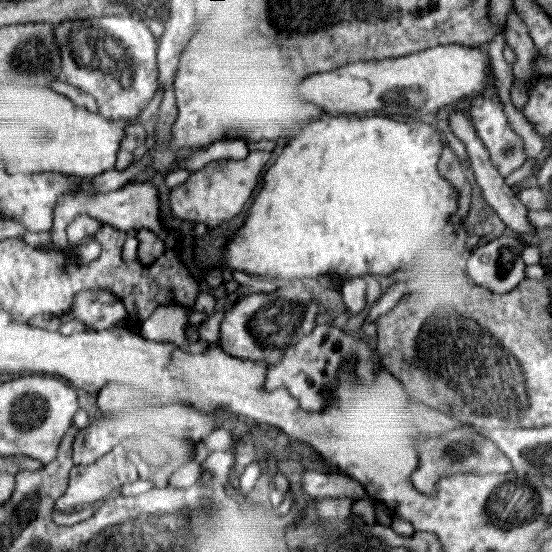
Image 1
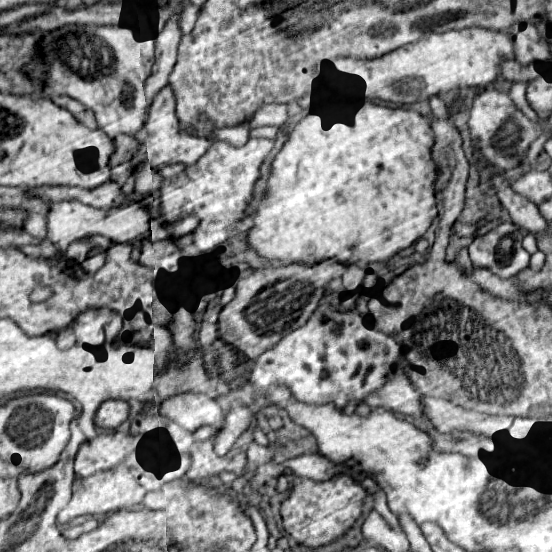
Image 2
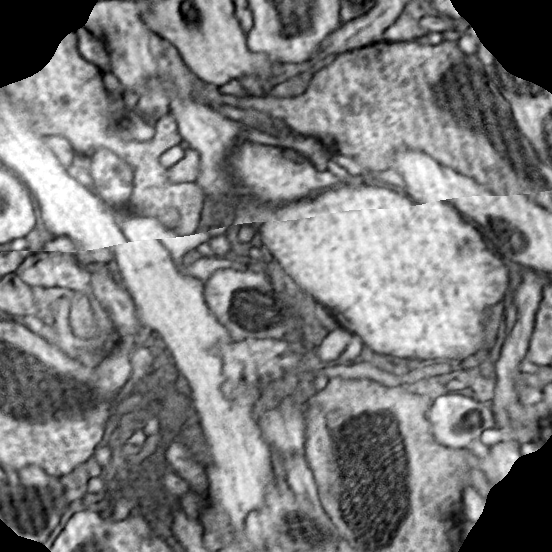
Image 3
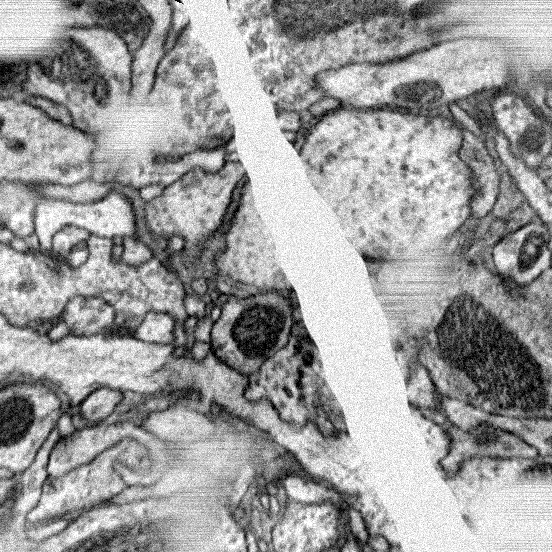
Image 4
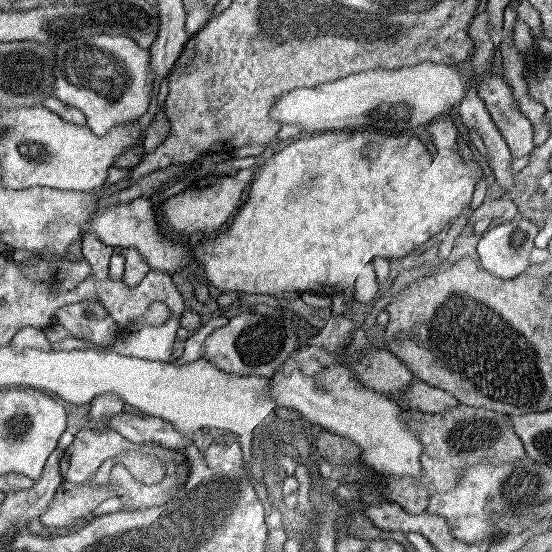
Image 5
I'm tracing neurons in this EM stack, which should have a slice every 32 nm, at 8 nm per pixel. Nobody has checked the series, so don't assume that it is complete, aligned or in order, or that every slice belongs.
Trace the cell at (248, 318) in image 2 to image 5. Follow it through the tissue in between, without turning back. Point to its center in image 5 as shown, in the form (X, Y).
(252, 345)

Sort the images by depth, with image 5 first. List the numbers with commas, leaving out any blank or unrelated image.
5, 3, 1, 4, 2

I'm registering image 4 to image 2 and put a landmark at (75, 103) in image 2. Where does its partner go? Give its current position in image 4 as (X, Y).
(48, 102)

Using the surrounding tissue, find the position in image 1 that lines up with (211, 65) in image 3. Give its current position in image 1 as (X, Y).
(94, 158)

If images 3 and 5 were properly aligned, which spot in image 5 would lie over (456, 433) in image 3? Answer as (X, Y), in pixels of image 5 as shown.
(516, 260)

